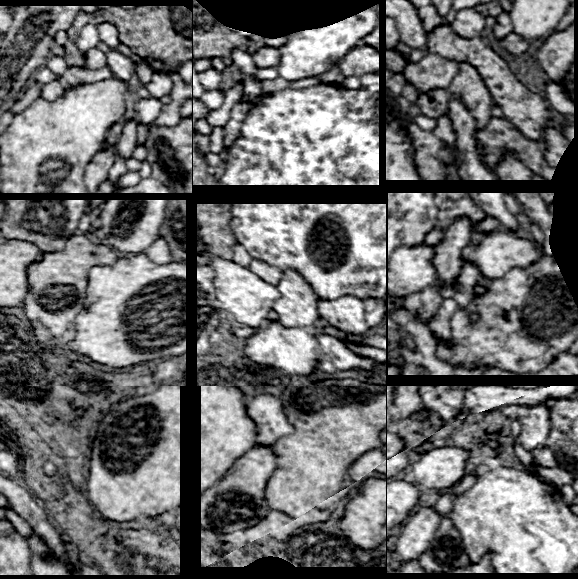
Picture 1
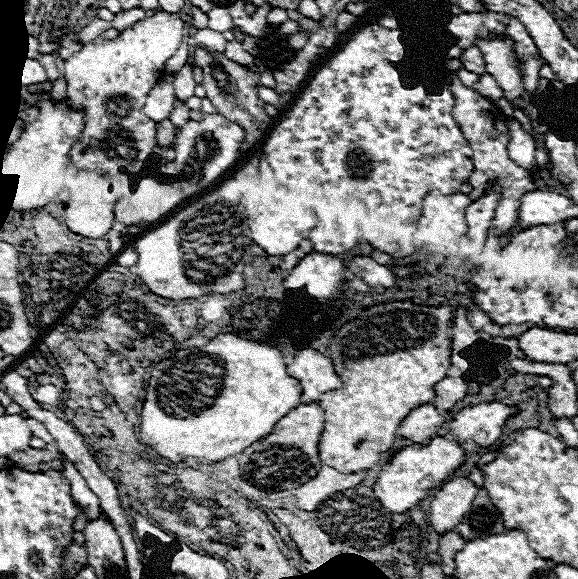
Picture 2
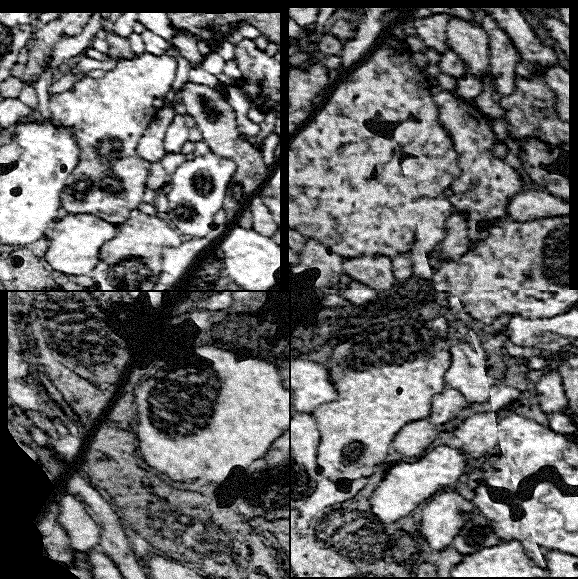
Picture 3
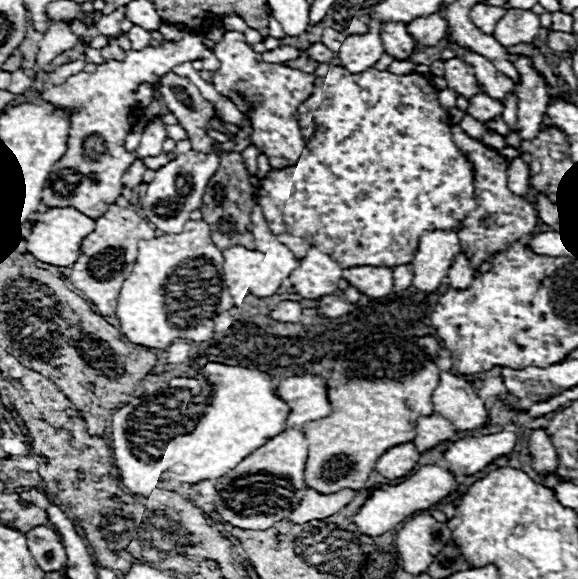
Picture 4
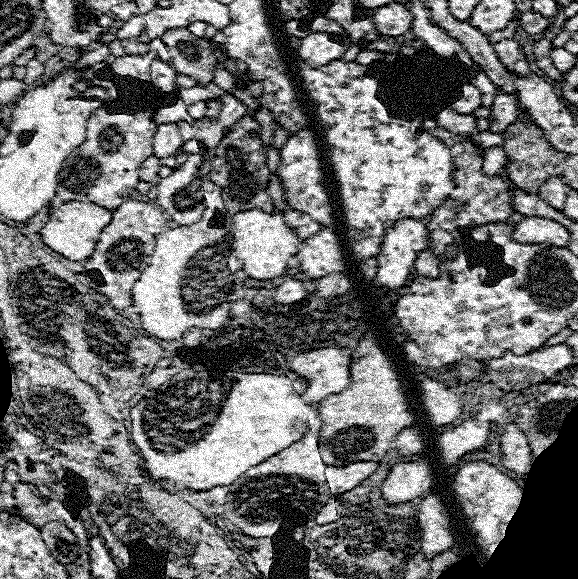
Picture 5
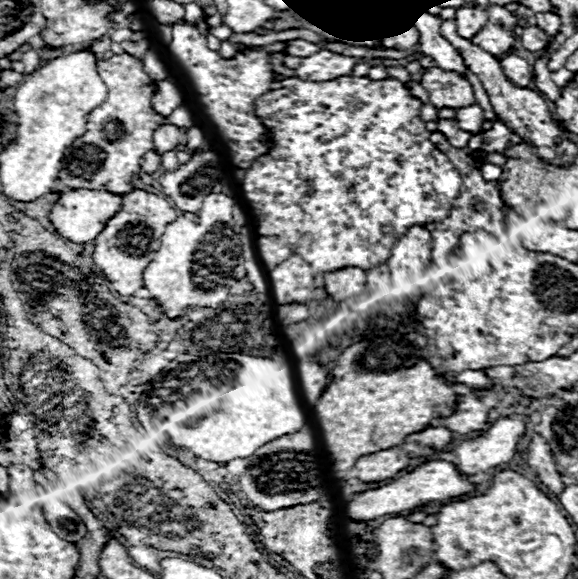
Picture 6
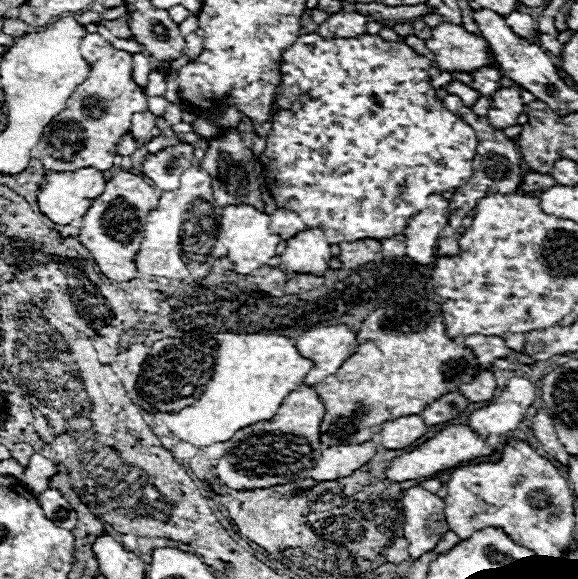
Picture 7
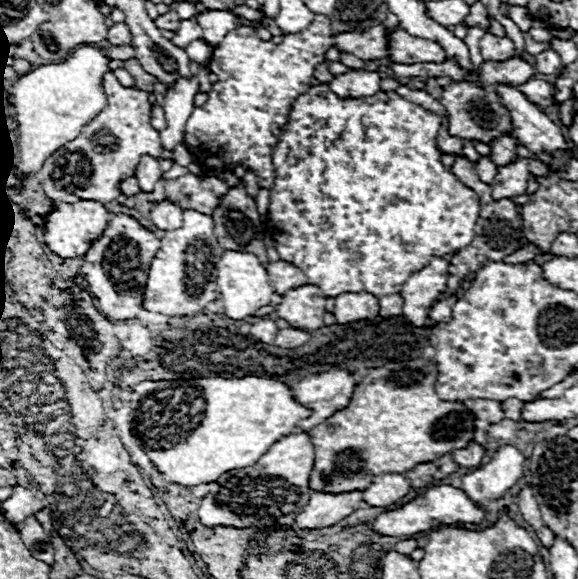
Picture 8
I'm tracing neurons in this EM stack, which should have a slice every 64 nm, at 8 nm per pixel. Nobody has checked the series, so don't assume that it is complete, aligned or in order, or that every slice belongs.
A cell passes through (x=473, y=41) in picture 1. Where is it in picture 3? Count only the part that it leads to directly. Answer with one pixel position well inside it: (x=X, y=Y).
(x=533, y=51)

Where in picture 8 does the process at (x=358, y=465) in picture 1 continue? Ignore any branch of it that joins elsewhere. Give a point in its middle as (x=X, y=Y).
(x=385, y=490)

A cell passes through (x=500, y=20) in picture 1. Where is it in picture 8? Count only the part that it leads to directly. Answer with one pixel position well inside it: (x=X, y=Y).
(x=569, y=53)

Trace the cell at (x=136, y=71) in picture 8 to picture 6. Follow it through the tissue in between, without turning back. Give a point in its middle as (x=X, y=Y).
(x=139, y=49)

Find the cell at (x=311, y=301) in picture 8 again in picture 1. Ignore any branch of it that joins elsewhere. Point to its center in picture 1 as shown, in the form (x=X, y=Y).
(x=299, y=308)

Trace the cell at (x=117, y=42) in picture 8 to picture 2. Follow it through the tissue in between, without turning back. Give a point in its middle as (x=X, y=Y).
(x=171, y=2)

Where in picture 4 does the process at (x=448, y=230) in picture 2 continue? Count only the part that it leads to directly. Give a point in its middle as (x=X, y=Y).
(x=436, y=250)

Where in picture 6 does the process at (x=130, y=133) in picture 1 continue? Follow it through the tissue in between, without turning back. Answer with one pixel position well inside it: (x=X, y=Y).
(x=166, y=140)

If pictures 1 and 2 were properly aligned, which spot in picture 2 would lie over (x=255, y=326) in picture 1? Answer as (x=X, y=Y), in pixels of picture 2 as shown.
(x=287, y=256)

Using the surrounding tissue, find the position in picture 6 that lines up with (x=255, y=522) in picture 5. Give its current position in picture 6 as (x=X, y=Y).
(x=269, y=497)

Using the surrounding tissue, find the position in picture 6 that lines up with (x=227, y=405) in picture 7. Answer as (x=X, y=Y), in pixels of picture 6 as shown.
(x=252, y=421)

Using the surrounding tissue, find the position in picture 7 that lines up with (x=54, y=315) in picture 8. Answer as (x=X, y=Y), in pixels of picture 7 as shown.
(x=60, y=285)

